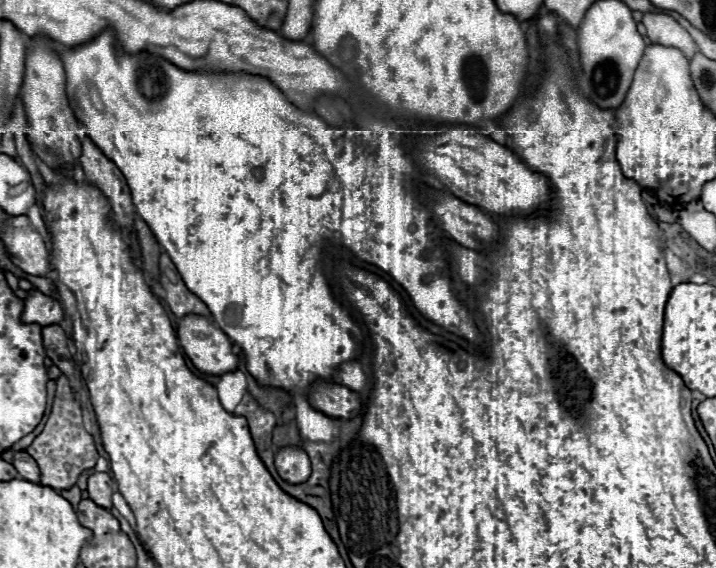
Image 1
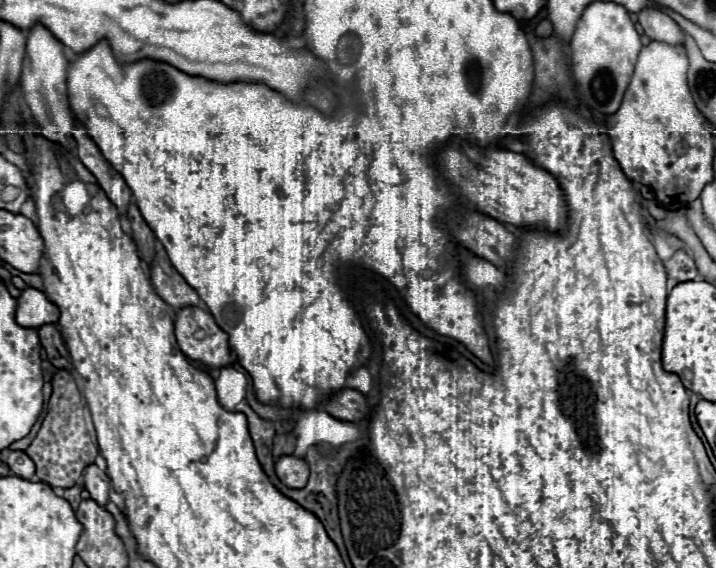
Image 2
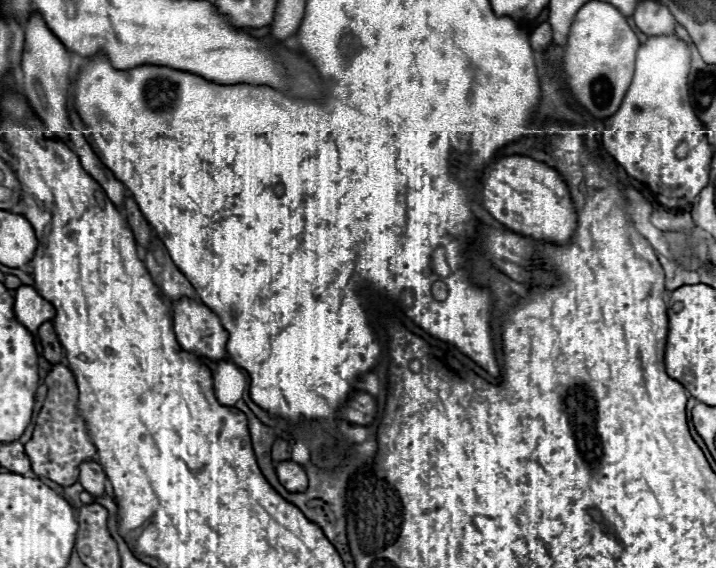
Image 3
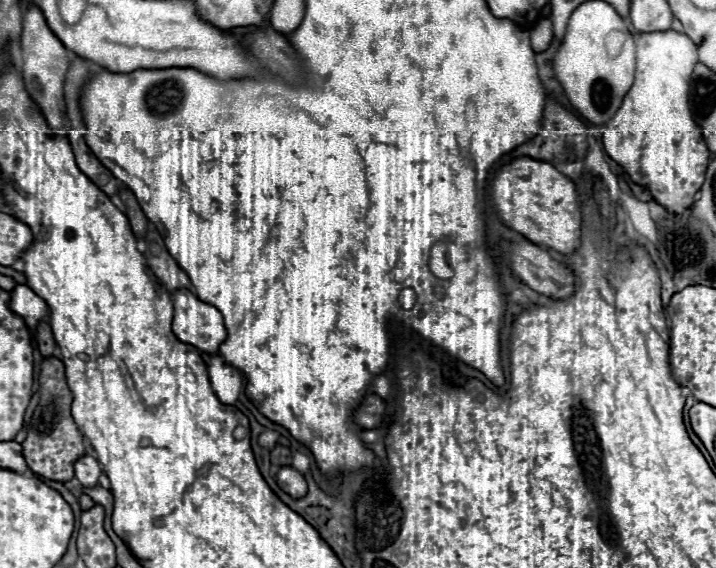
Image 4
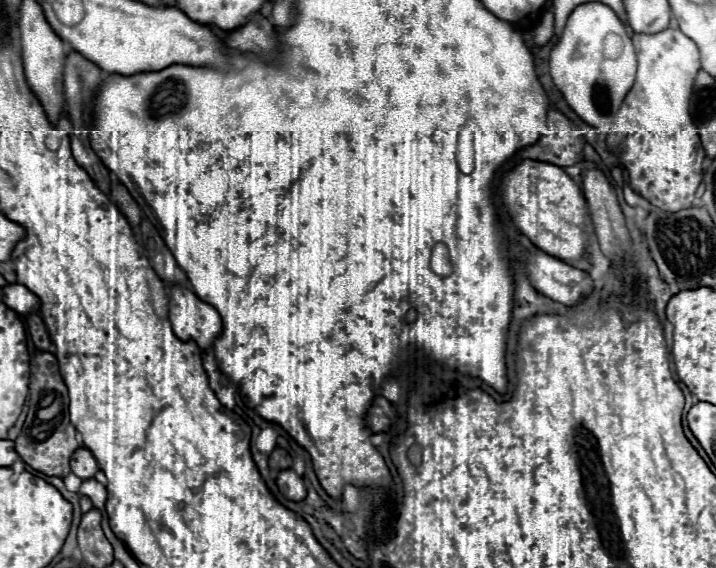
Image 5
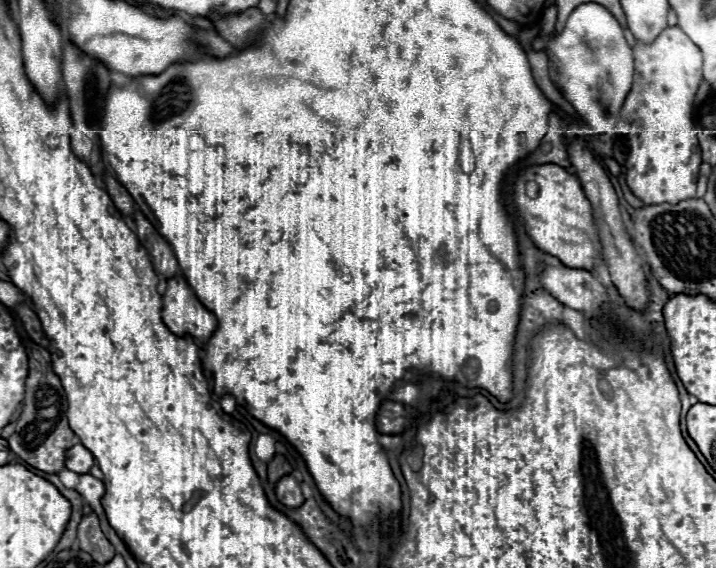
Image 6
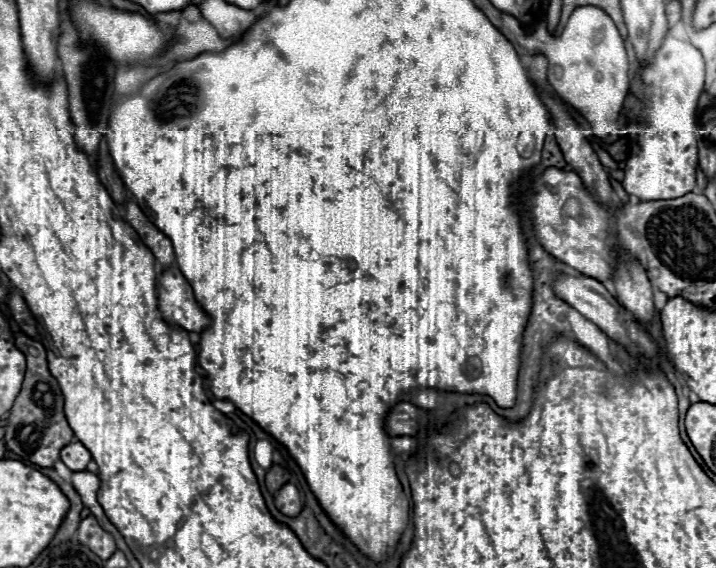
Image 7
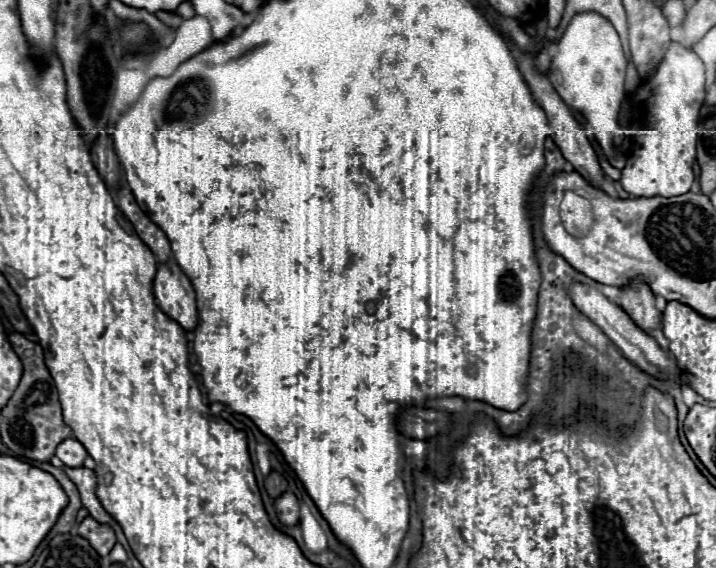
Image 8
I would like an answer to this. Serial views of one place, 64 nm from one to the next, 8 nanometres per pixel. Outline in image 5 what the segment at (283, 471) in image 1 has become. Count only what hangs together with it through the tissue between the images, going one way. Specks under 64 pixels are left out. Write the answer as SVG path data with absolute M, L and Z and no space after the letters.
M284 470L278 474L278 490L288 498L288 500L304 500L306 490L302 484L302 478L294 470Z

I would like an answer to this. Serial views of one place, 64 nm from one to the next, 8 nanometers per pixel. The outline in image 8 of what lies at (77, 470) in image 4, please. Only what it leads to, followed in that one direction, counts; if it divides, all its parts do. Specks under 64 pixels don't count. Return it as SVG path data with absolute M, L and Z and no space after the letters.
M66 438L62 444L58 444L58 448L56 448L56 456L58 456L66 466L70 466L70 468L78 468L78 466L82 466L84 458L88 456L88 452L84 450L84 446L82 446L78 440L74 440L74 438Z

